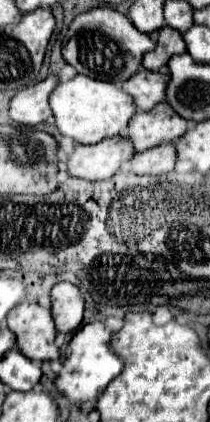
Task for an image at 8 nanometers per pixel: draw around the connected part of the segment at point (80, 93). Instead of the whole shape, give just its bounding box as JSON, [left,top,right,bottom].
[50,74,136,144]

